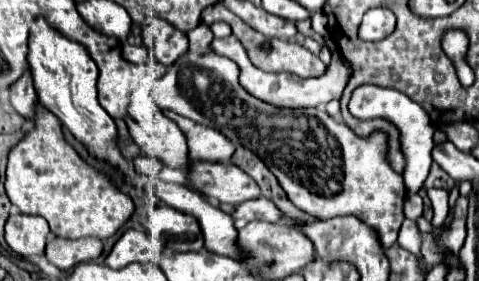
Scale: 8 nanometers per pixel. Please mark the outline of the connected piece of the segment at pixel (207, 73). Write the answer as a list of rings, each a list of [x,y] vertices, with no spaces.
[[[198,24],[192,32],[188,32],[188,42],[190,42],[188,56],[182,56],[180,60],[176,60],[176,64],[172,64],[172,68],[168,68],[166,74],[154,82],[154,88],[152,88],[154,102],[162,110],[172,110],[184,118],[194,120],[196,124],[214,128],[220,134],[224,134],[228,140],[232,140],[236,146],[244,146],[250,152],[254,152],[268,166],[268,170],[278,178],[282,190],[286,192],[288,200],[296,208],[320,220],[352,214],[378,232],[378,238],[384,248],[392,246],[398,238],[398,230],[404,220],[402,204],[406,198],[406,188],[404,188],[402,174],[394,172],[390,164],[386,162],[384,134],[374,132],[370,138],[358,138],[346,124],[336,122],[324,110],[274,108],[250,96],[238,82],[238,76],[240,76],[238,64],[228,58],[216,56],[216,52],[212,52],[212,46],[210,46],[212,40],[214,40],[212,30],[206,24]]]

